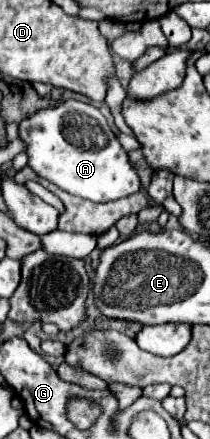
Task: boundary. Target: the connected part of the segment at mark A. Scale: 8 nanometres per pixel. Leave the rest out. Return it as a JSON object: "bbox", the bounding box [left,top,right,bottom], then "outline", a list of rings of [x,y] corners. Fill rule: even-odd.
{"bbox":[19,99,141,203],"outline":[[[65,99],[59,107],[37,111],[19,123],[19,137],[27,143],[29,167],[71,195],[107,203],[141,191],[139,175],[127,151],[119,145],[101,111],[89,103]]]}

